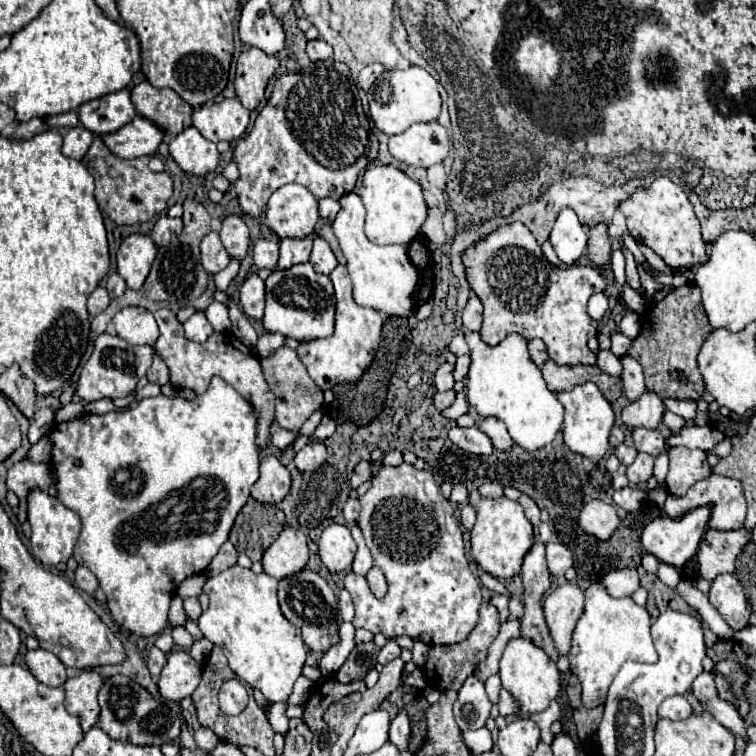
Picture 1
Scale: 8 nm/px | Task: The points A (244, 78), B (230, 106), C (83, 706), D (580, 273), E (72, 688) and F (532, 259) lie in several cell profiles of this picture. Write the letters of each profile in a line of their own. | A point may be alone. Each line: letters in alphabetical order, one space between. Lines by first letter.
A
B
C E
D F

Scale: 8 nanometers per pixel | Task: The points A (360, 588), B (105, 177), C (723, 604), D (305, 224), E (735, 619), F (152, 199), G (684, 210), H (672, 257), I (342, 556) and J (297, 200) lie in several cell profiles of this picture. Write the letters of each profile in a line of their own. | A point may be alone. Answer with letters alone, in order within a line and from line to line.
A
B F
C E
D J
G H
I

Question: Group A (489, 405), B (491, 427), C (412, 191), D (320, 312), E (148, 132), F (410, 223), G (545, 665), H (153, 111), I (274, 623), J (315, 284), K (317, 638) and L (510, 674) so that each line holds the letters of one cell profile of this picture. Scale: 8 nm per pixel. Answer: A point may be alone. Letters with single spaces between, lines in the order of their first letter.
A
B
C F
D J
E
G L
H
I
K

